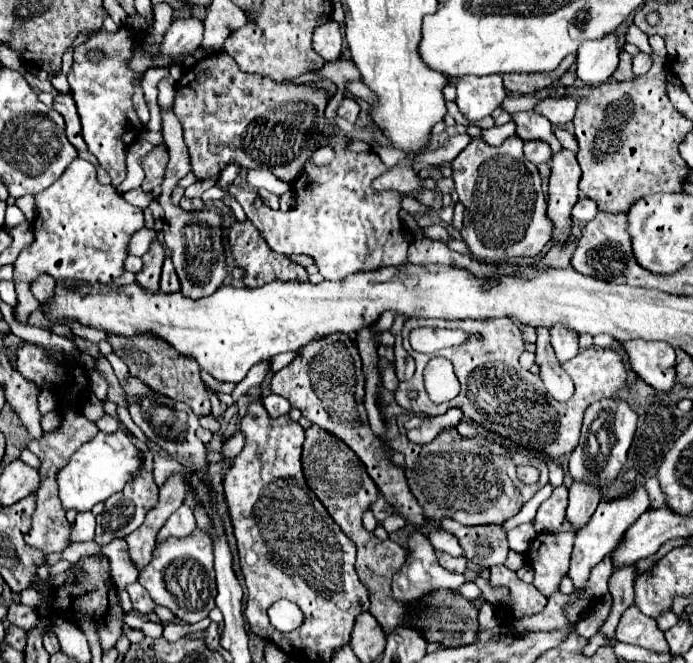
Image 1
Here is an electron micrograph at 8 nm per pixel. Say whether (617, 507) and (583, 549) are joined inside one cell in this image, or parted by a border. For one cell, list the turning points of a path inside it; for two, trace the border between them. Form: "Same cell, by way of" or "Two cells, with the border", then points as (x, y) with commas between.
Same cell, by way of (597, 526)

